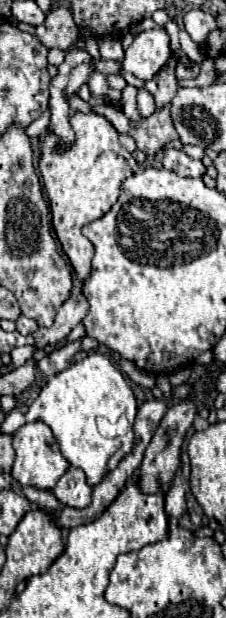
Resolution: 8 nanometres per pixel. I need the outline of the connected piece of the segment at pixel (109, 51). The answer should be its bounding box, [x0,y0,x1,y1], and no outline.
[98,38,124,58]

